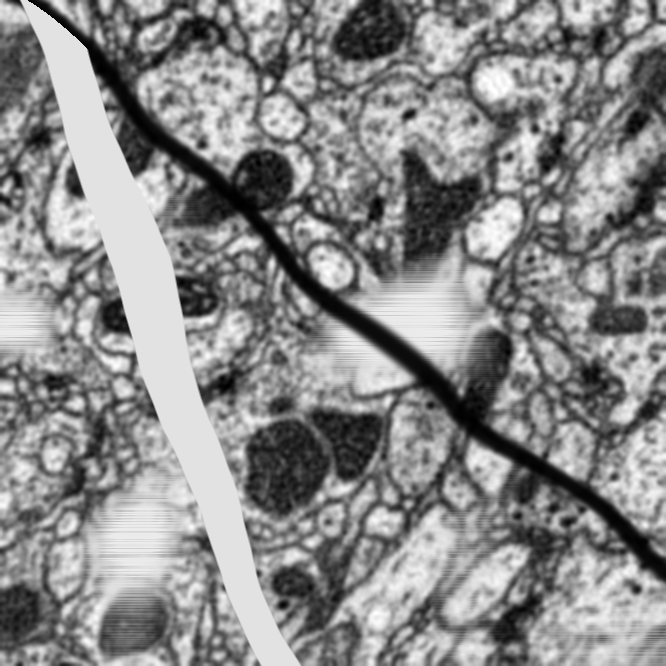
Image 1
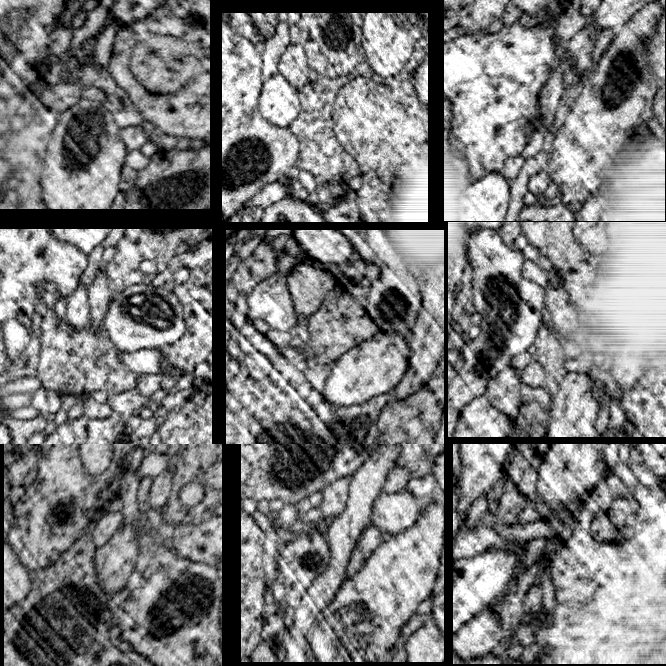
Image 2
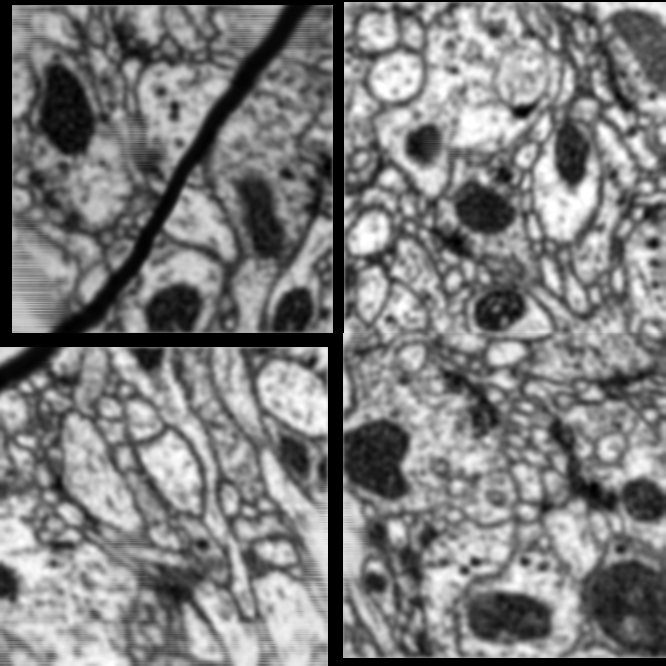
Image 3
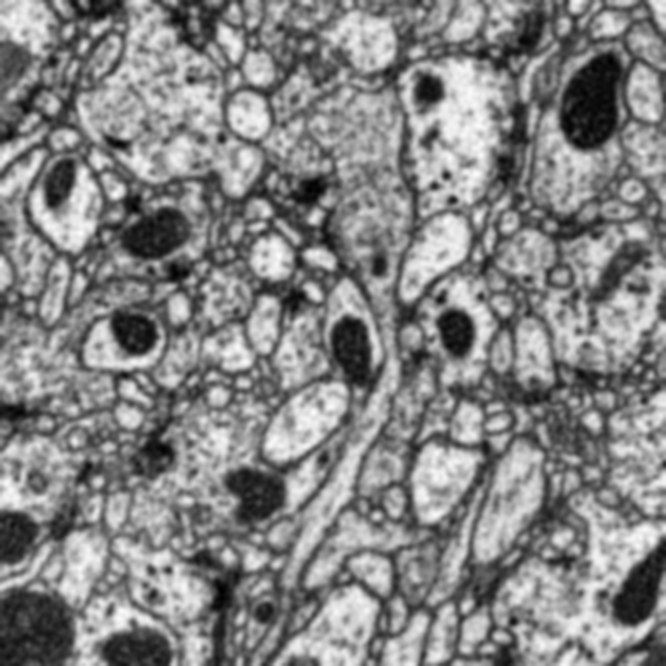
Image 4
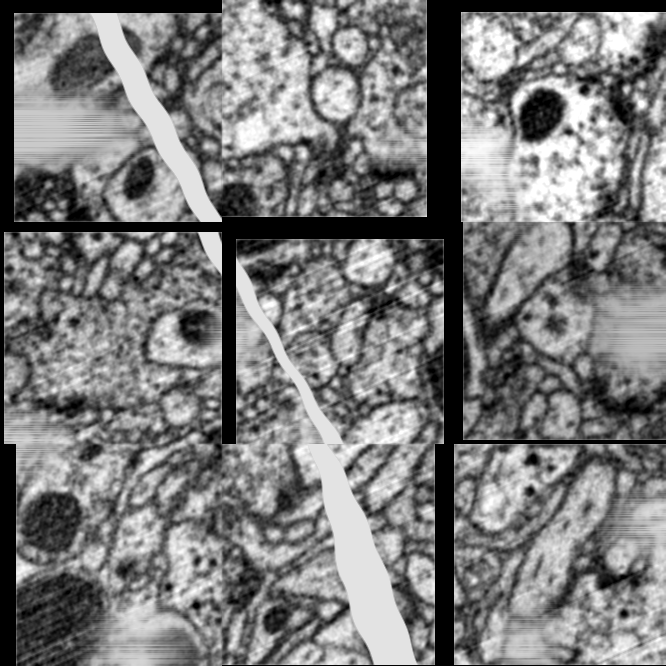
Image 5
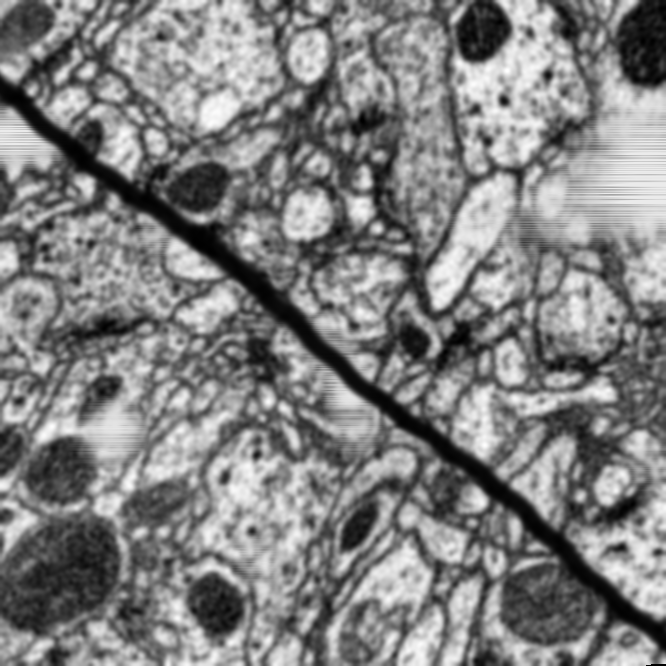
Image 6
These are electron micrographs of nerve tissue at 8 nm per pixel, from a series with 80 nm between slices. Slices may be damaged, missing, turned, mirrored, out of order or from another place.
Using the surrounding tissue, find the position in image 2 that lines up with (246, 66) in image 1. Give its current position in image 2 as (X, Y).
(244, 51)

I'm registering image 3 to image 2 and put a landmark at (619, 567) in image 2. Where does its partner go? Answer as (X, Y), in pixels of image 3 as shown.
(61, 570)

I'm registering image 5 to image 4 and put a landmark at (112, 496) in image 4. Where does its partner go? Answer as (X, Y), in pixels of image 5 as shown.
(159, 486)

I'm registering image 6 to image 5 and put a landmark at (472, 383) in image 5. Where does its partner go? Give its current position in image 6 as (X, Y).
(424, 344)

